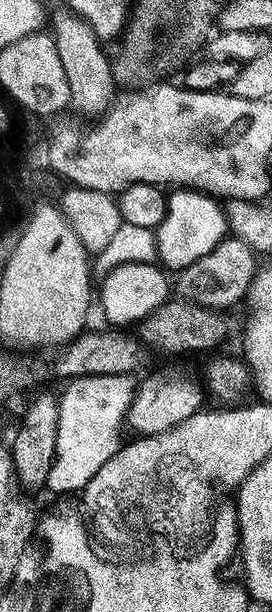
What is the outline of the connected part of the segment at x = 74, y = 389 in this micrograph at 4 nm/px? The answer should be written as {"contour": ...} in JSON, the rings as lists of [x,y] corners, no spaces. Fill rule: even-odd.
{"contour":[[[128,373],[76,377],[66,383],[66,389],[58,397],[56,453],[46,480],[49,492],[81,492],[121,448],[124,439],[122,431],[137,384],[137,378]]]}

